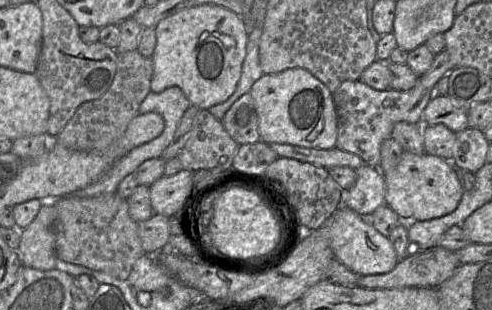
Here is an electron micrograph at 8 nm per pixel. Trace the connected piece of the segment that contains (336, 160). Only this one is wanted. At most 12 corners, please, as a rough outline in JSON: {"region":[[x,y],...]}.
{"region":[[271,143],[278,157],[324,168],[365,164],[358,155],[340,150]]}

